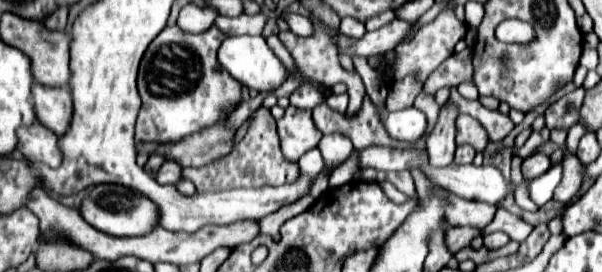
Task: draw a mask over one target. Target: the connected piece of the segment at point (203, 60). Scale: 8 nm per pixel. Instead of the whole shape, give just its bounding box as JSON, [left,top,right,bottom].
[135,26,241,142]

